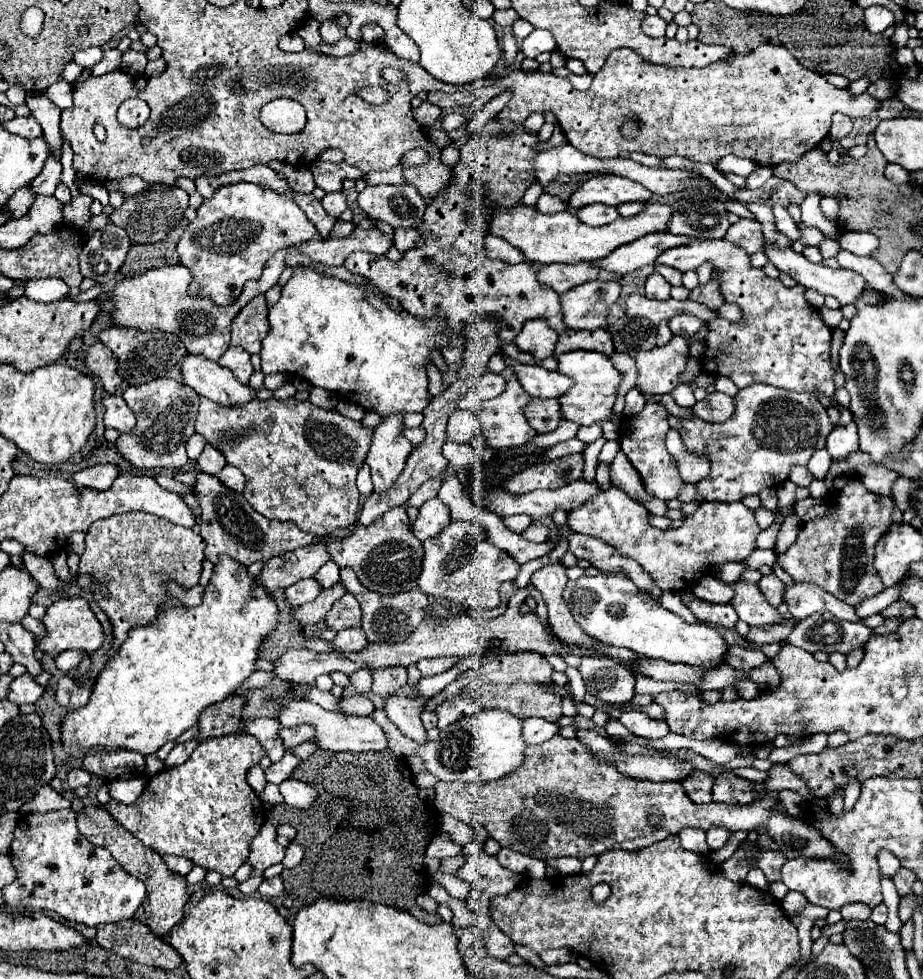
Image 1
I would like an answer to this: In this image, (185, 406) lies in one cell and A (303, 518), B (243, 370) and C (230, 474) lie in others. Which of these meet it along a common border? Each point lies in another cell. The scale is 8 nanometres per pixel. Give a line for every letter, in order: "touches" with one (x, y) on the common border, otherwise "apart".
A: touches (197, 414)
B: apart
C: apart

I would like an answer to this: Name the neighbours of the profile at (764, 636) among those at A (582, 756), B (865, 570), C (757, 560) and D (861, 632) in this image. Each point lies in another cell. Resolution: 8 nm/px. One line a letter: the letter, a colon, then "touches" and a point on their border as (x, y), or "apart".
A: apart
B: apart
C: apart
D: touches (789, 633)

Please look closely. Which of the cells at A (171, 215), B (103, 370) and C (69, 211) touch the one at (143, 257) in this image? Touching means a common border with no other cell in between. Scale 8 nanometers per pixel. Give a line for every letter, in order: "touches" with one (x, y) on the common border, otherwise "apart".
A: touches (159, 239)
B: apart
C: apart

